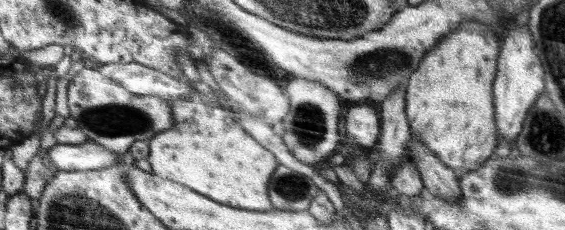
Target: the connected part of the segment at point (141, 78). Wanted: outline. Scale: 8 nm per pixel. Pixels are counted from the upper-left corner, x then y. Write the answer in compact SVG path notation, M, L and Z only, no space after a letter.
M131 62L128 64L98 64L98 71L107 78L119 83L125 90L138 95L153 94L166 101L169 99L186 99L193 91L189 83L184 83L164 72L148 66Z

